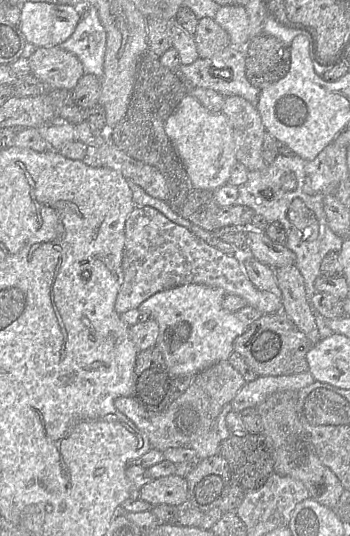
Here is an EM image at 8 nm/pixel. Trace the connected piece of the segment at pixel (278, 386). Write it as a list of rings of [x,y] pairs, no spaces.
[[[309,370],[293,375],[258,376],[254,381],[246,382],[238,391],[230,402],[231,409],[240,413],[247,408],[256,408],[273,393],[286,390],[298,392],[314,382],[315,380]]]

